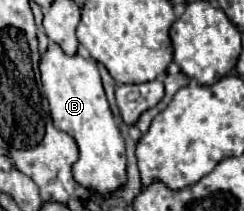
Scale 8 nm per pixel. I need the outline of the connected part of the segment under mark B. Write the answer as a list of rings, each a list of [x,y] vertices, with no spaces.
[[[55,42],[41,54],[41,82],[49,100],[53,124],[71,134],[79,146],[79,160],[73,164],[73,178],[95,192],[113,192],[125,182],[125,140],[115,126],[97,62],[81,54],[67,56]]]

